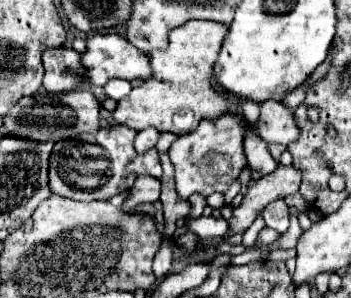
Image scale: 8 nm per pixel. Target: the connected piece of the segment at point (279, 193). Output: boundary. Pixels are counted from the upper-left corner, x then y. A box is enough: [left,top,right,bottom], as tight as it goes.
[227,166,301,236]

